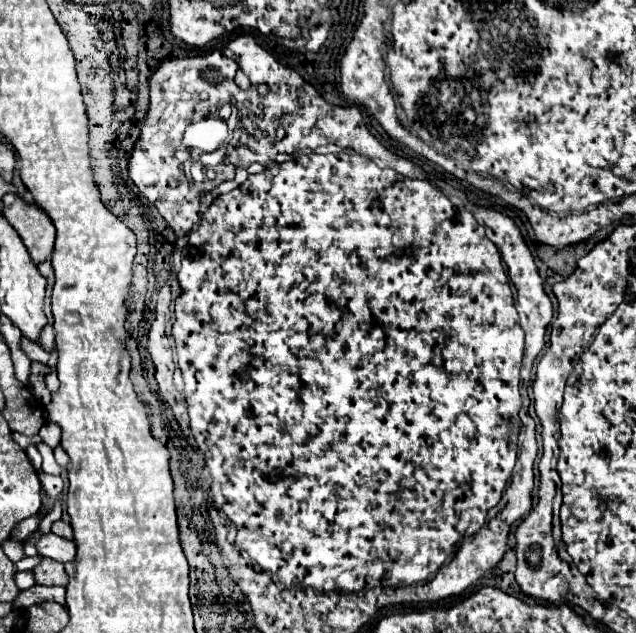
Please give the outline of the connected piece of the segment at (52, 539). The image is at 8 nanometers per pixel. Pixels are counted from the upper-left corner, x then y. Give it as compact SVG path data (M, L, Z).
M36 530L26 538L26 542L34 542L40 556L46 556L46 558L52 558L58 562L70 562L76 556L76 544L54 532L40 534Z

